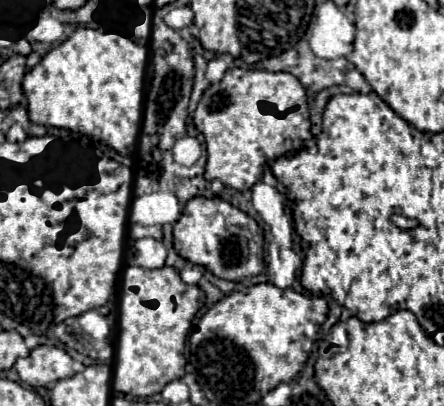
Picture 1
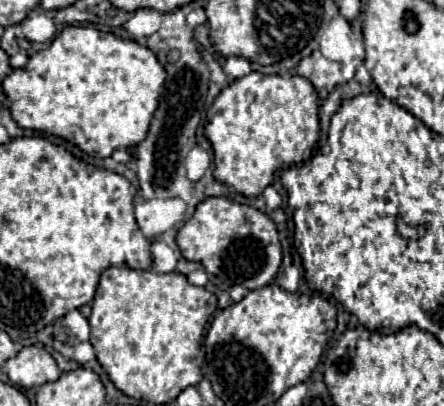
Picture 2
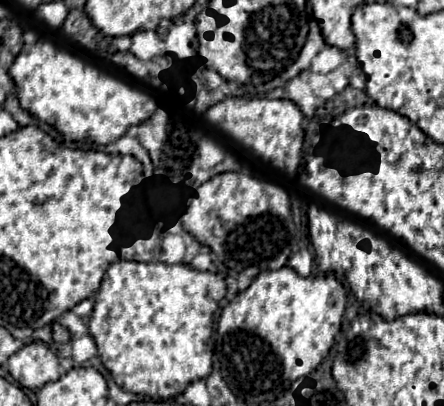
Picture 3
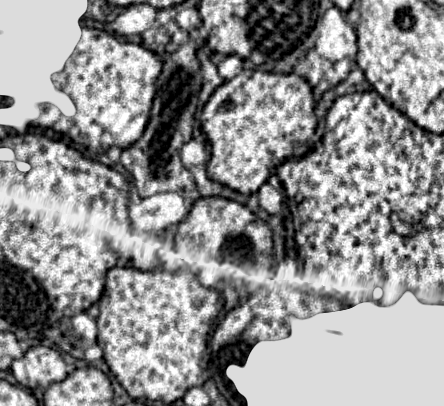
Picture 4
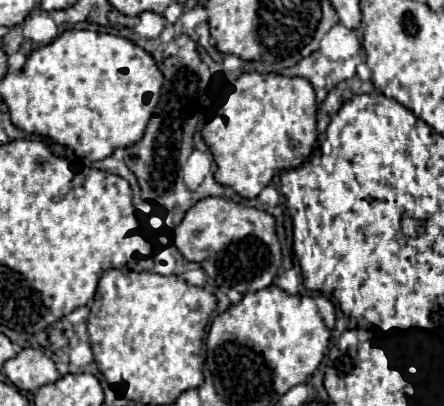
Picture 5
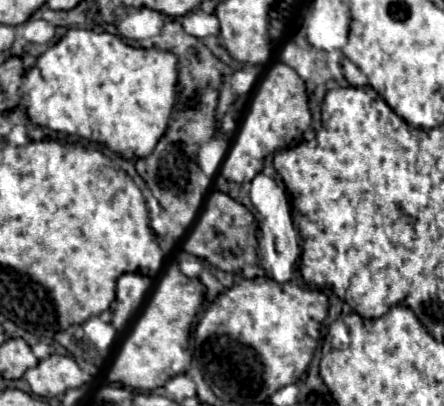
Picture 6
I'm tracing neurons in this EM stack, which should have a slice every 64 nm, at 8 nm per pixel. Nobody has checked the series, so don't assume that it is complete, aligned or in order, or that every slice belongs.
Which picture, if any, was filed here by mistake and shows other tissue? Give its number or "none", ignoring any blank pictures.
none

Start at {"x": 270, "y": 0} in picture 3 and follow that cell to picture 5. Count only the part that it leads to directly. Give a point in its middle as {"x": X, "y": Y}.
{"x": 266, "y": 14}

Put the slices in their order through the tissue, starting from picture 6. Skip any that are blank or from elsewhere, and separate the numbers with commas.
6, 1, 4, 2, 5, 3

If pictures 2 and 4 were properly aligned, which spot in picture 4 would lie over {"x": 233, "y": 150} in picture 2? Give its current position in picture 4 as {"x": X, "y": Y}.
{"x": 227, "y": 148}

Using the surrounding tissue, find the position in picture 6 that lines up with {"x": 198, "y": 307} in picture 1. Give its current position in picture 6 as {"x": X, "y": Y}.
{"x": 199, "y": 301}

